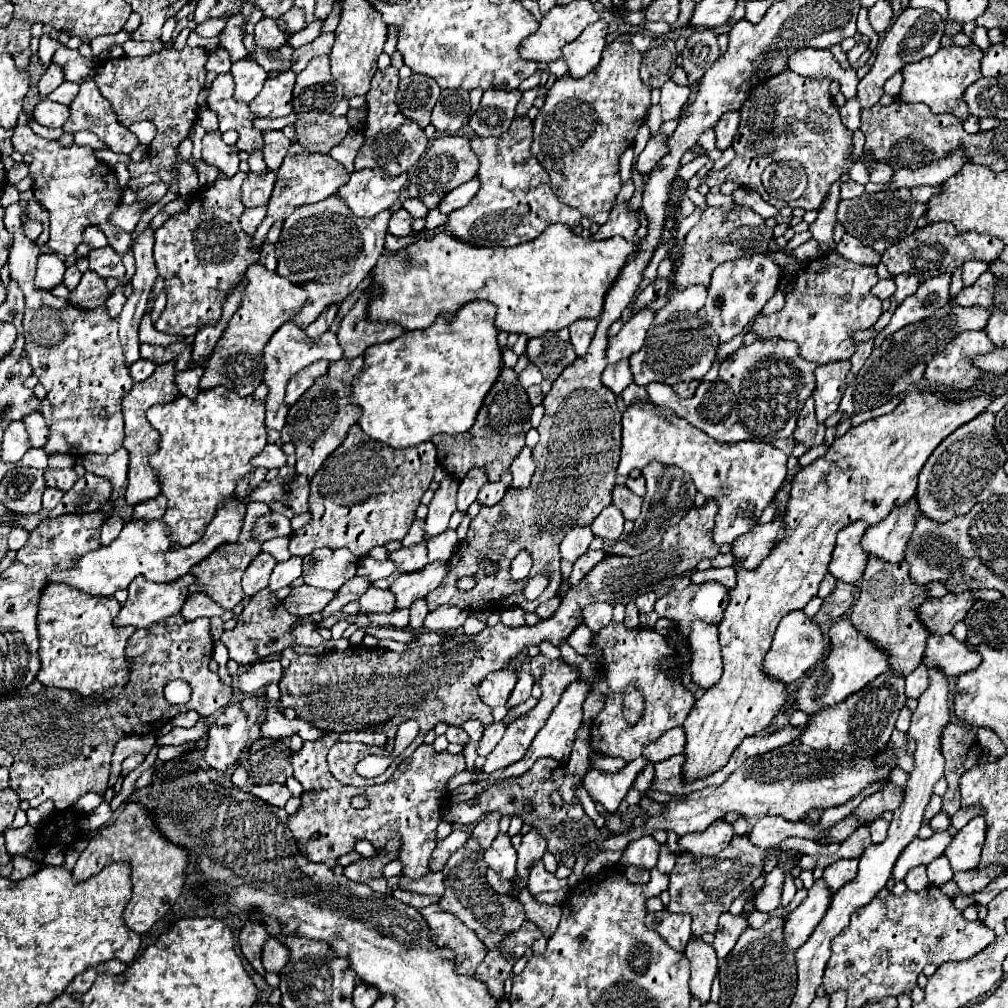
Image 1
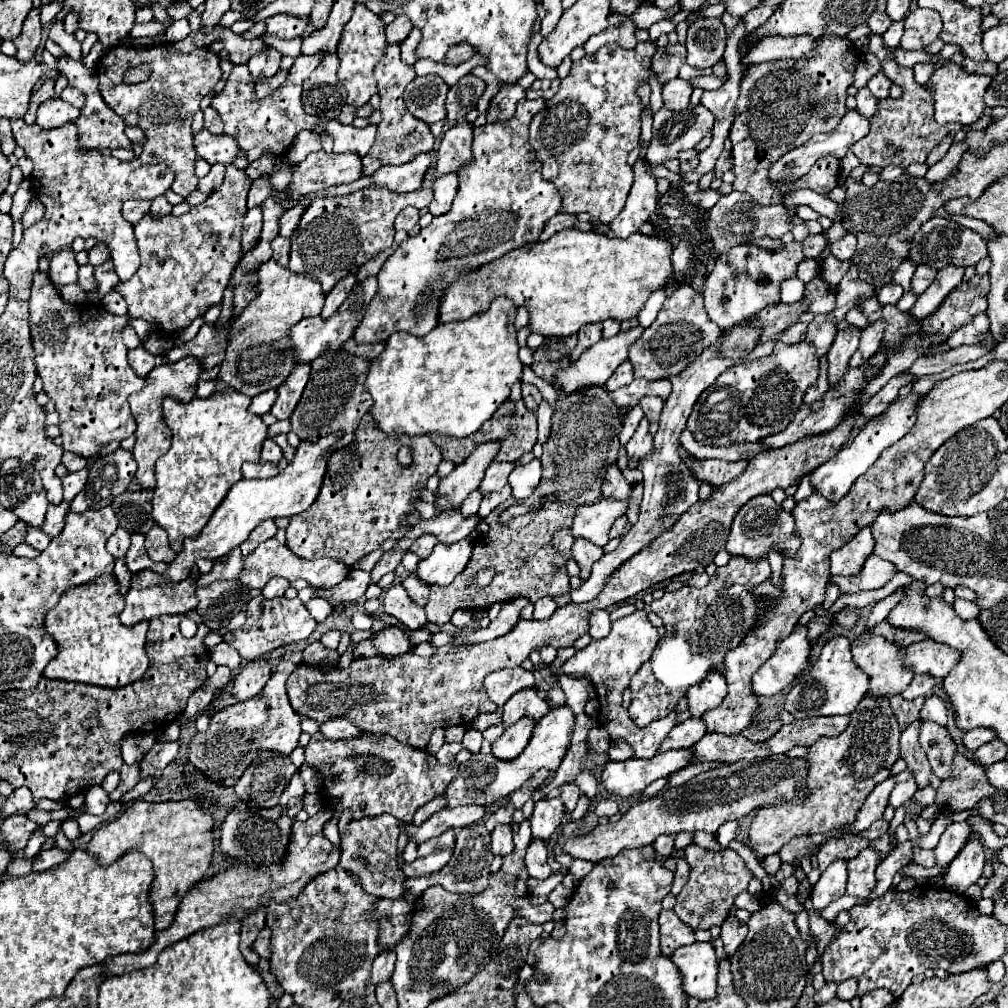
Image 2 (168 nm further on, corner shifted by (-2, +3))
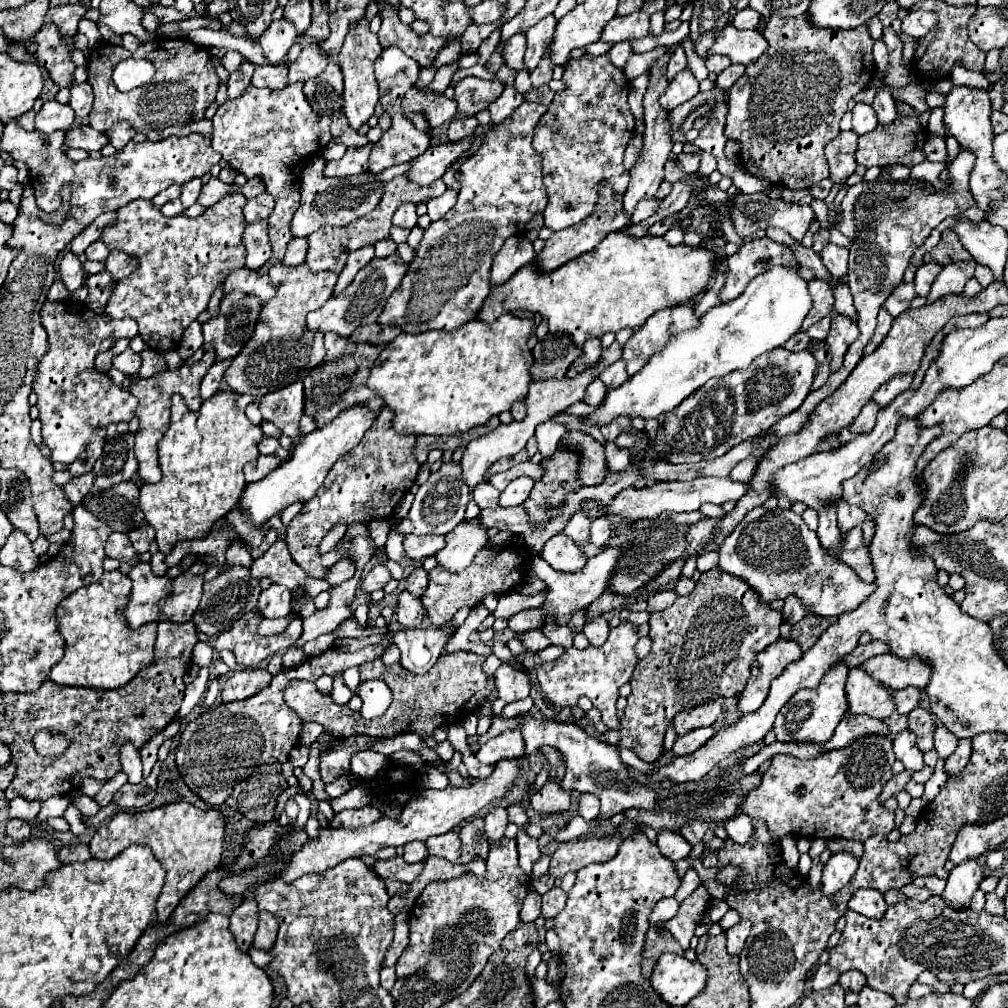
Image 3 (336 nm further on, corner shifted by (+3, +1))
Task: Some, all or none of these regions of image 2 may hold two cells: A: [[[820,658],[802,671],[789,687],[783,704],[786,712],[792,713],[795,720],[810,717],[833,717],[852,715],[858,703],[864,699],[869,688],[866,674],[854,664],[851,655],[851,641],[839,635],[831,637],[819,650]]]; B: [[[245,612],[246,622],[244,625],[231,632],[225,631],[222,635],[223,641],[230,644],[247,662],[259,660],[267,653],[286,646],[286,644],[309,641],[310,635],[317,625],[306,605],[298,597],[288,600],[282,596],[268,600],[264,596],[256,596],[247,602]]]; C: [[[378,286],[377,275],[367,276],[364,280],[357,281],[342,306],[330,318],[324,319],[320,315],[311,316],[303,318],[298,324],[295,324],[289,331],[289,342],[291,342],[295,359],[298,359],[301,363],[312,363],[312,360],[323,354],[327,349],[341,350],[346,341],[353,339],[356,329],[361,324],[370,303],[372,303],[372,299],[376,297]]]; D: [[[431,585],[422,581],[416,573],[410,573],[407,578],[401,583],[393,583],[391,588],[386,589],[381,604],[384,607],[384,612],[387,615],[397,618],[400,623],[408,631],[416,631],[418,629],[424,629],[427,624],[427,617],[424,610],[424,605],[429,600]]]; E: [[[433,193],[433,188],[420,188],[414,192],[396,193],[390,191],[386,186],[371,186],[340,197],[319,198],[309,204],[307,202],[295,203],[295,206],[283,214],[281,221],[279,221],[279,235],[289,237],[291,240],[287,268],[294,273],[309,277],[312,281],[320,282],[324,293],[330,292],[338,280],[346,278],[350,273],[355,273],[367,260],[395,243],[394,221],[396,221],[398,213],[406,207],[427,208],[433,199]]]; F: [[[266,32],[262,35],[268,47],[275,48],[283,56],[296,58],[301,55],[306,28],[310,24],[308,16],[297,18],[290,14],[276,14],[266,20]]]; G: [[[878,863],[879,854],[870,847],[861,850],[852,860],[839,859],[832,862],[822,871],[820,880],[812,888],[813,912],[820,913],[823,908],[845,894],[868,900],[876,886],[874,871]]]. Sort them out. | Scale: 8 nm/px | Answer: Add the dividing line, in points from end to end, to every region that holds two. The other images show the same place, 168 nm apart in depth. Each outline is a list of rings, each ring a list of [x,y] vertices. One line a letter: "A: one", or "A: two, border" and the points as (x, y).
A: one
B: one
C: one
D: two, border (401, 582), (407, 593), (423, 607)
E: two, border (308, 204), (299, 221), (290, 237)
F: two, border (265, 32), (284, 39), (296, 35), (302, 37)
G: two, border (848, 860), (848, 875), (845, 887), (847, 893)

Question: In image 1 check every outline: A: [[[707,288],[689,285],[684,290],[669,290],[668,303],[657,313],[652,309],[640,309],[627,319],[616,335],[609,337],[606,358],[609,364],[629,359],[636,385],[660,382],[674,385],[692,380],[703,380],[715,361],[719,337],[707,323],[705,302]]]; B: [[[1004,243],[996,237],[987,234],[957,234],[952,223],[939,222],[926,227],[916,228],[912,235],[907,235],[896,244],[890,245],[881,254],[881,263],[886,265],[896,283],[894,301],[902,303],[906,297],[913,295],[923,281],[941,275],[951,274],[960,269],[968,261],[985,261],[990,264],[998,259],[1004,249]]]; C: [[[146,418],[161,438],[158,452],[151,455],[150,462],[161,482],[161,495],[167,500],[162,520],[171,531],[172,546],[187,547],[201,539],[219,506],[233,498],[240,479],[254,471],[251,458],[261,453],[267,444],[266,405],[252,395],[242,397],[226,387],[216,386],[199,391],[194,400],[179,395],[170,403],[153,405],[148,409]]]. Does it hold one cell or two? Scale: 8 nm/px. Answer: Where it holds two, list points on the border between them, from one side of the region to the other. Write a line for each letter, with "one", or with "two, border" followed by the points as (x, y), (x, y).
A: two, border (656, 313), (647, 328), (641, 347), (629, 358)
B: two, border (893, 276), (901, 272), (907, 272), (912, 274), (920, 284)
C: one

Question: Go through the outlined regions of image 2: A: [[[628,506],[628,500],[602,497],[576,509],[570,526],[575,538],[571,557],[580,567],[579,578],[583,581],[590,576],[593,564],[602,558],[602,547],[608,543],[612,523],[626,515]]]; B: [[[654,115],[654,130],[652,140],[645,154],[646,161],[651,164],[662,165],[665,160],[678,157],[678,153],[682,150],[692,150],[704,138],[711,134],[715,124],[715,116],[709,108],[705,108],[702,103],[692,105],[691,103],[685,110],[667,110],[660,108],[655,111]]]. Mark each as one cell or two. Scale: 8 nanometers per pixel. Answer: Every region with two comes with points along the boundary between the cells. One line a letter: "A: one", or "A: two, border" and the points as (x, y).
A: two, border (575, 539), (577, 537), (585, 537), (601, 548)
B: one

